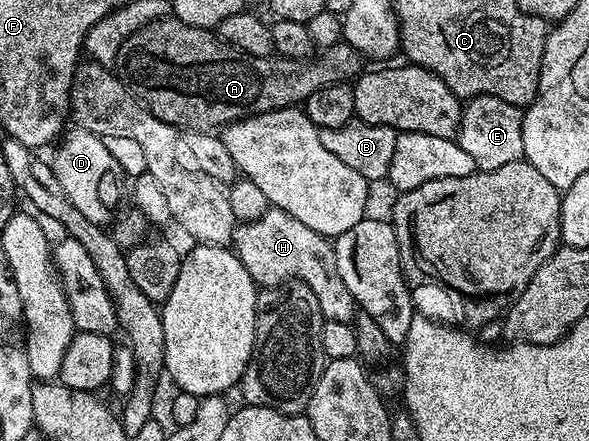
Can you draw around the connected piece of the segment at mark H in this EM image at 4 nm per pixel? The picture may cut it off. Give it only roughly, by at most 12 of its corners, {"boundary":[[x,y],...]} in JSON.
{"boundary":[[269,209],[232,232],[261,288],[304,283],[324,319],[352,323],[335,246]]}

